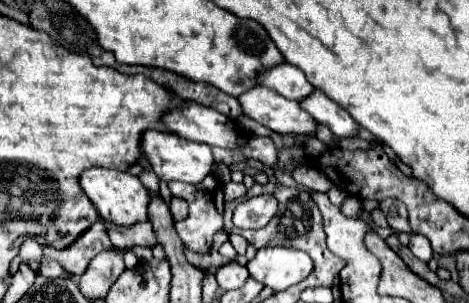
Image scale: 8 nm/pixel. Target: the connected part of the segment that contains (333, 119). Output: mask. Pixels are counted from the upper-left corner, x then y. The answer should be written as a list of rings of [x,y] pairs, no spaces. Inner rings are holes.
[[[312,90],[308,98],[300,100],[300,106],[312,114],[316,122],[328,126],[340,138],[352,138],[358,130],[358,124],[350,118],[350,114],[320,90]]]

